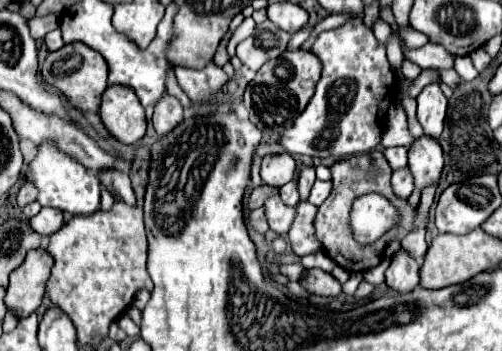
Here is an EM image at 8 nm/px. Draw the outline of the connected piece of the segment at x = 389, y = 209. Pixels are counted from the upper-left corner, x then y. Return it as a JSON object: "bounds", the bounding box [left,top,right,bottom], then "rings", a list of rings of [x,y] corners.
{"bounds":[349,193,399,245],"rings":[[[367,193],[353,201],[349,227],[353,239],[361,245],[371,245],[399,223],[399,211],[379,193]]]}

